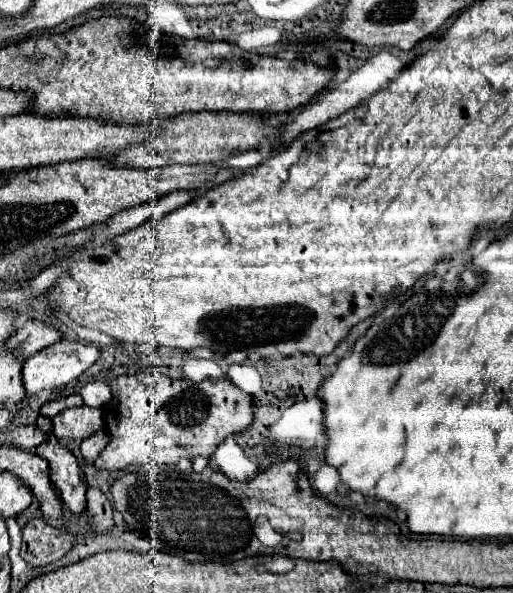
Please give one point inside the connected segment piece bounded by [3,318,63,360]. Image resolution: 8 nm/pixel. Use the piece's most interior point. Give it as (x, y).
(34, 335)

